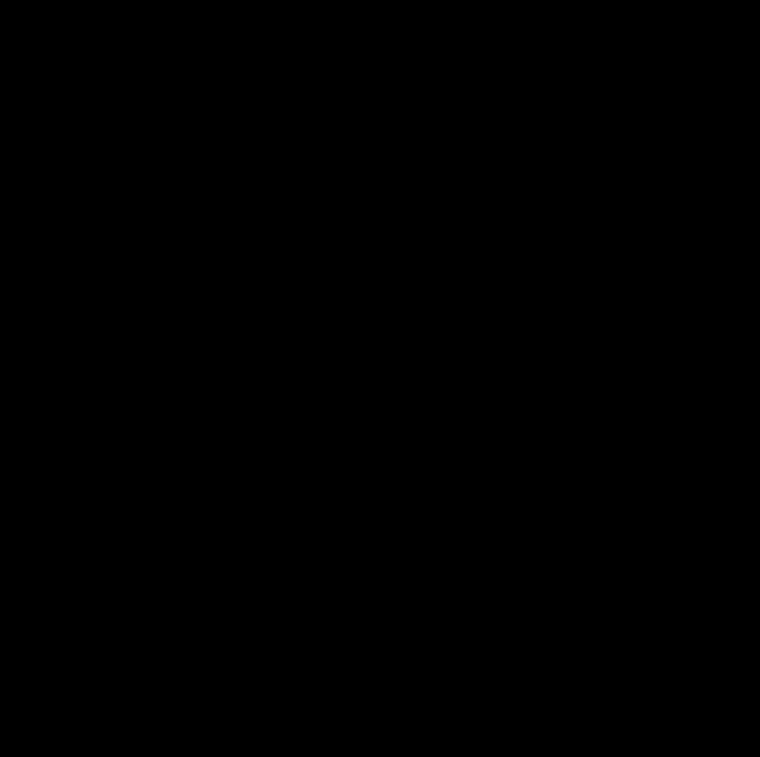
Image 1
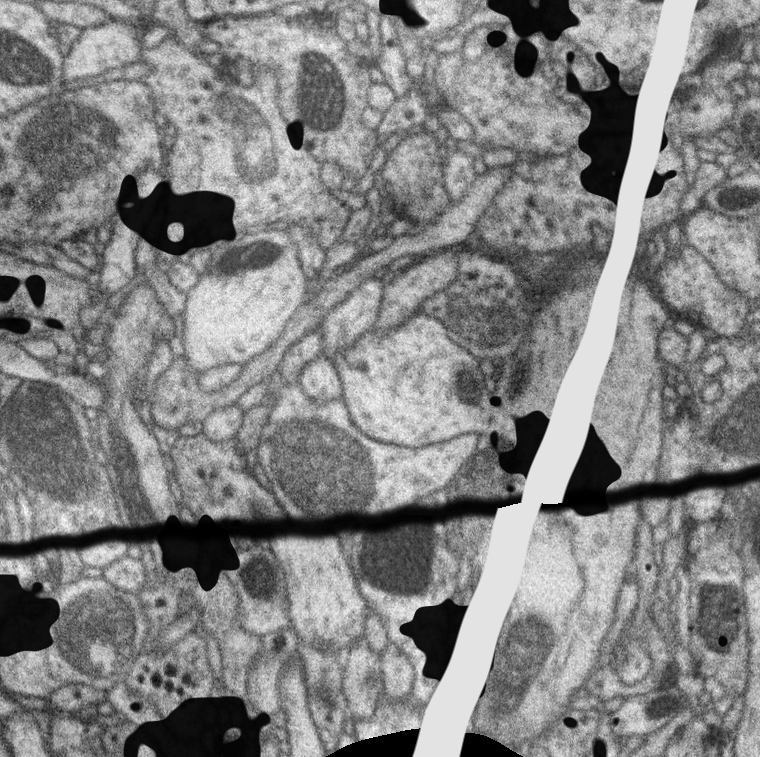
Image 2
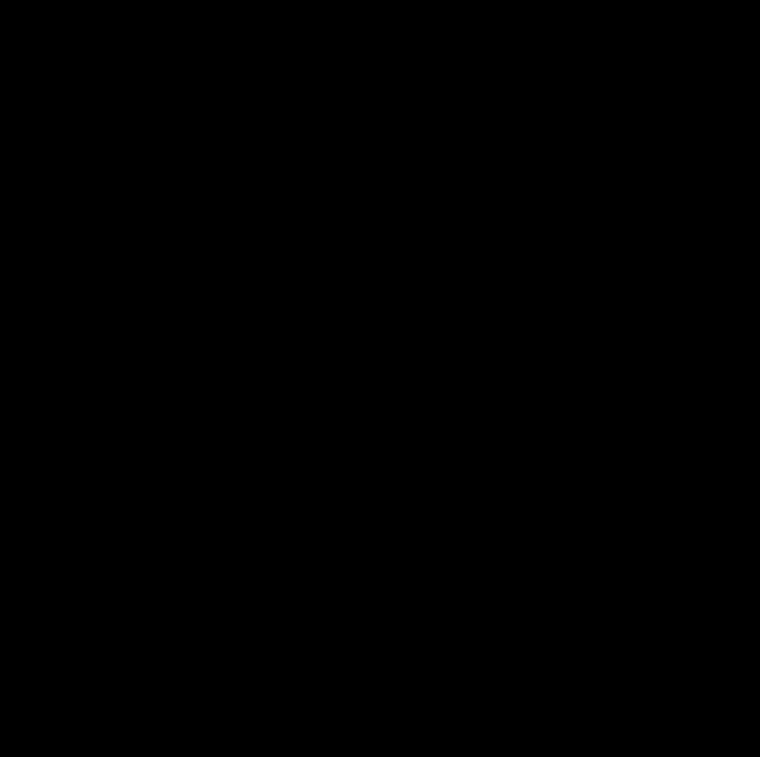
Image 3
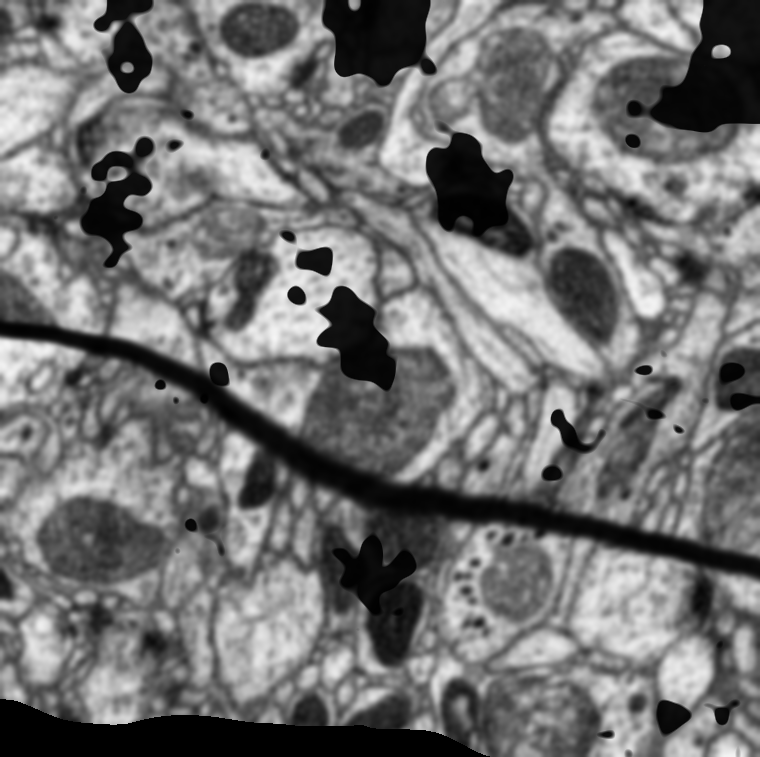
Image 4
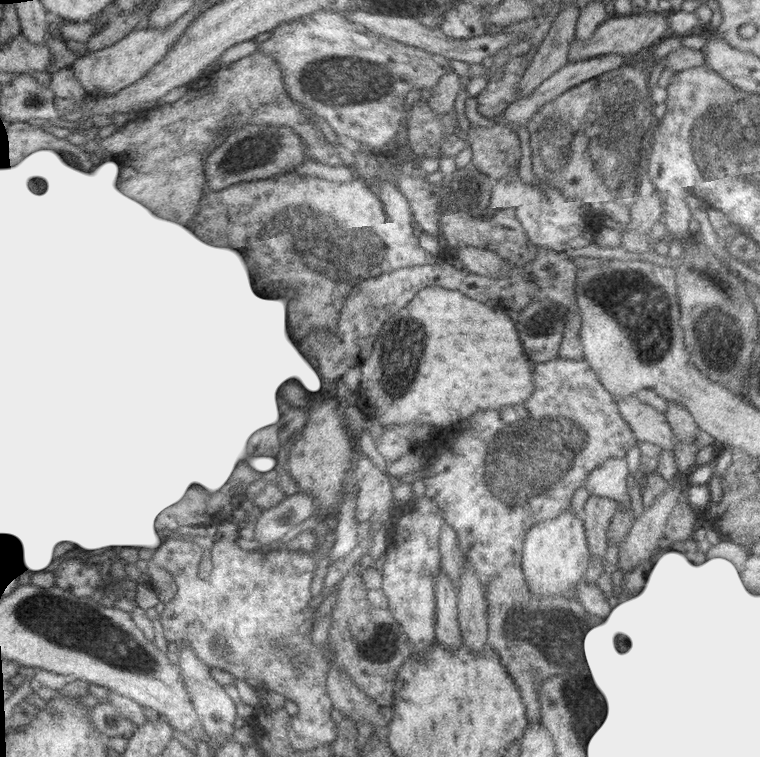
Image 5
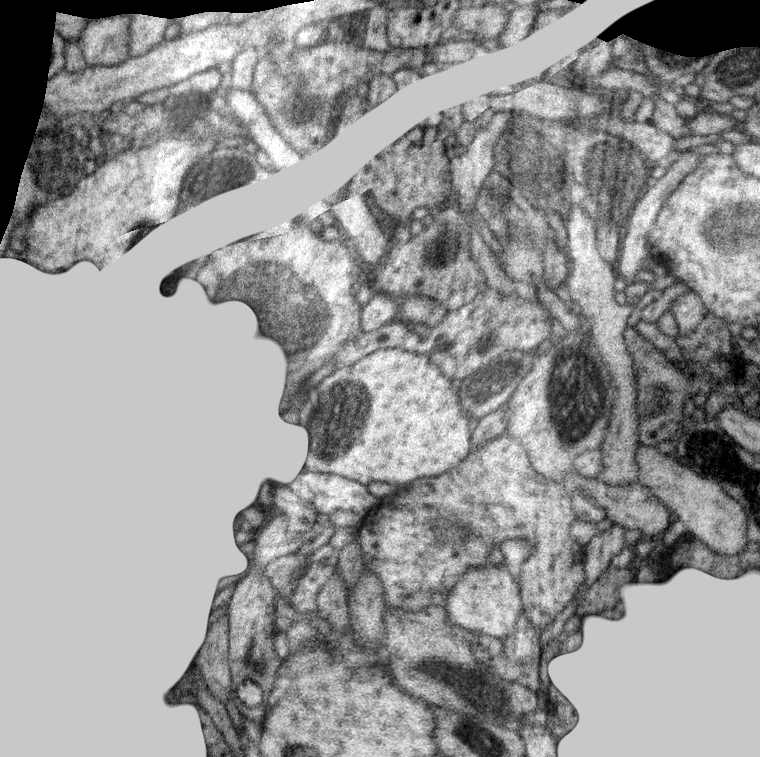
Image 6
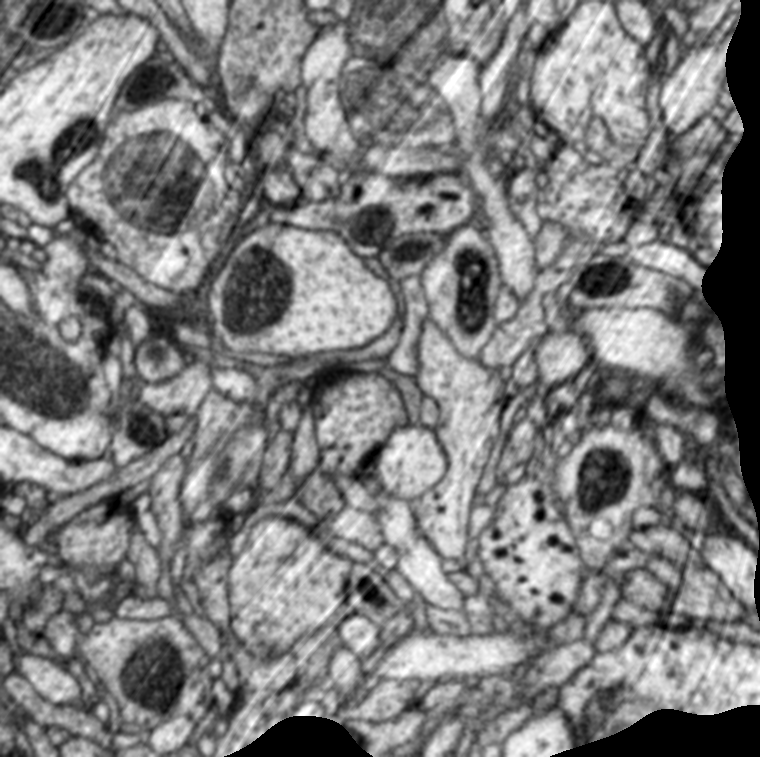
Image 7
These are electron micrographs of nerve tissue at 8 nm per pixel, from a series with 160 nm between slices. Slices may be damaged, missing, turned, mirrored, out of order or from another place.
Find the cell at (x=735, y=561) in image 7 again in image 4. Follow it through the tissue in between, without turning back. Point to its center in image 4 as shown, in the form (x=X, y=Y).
(x=688, y=671)

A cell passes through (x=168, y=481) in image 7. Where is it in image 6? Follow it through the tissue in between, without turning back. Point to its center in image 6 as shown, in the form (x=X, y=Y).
(x=212, y=661)

